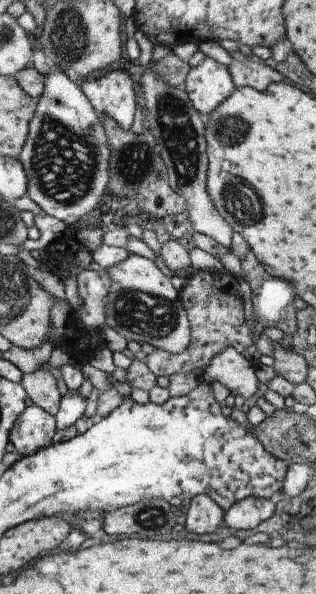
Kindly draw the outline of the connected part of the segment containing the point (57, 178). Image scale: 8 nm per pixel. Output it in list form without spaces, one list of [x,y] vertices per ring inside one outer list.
[[[51,67],[43,76],[43,85],[29,120],[26,142],[16,158],[27,178],[24,195],[46,214],[72,226],[97,206],[107,188],[107,138],[99,115],[76,81]]]

